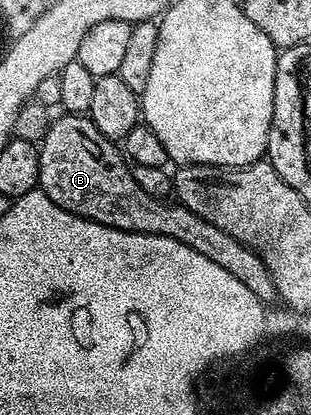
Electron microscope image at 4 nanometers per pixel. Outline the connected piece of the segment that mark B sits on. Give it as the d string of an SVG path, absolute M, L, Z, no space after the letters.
M66 112L60 115L60 118L58 115L52 121L51 127L45 132L43 141L37 146L39 152L38 189L42 190L45 196L49 196L53 204L65 208L65 212L76 214L85 220L93 220L97 224L114 230L124 230L134 234L160 234L166 238L175 238L181 244L193 248L193 252L201 252L201 256L209 256L213 264L221 264L225 272L237 276L237 280L241 280L241 284L245 284L245 288L249 288L249 292L253 292L253 296L257 296L264 304L276 301L275 284L258 250L251 249L244 242L238 242L233 236L229 236L229 232L209 224L209 220L205 220L200 214L194 214L187 206L179 205L178 201L171 200L171 203L163 202L167 200L156 201L153 195L145 192L145 188L141 188L141 184L137 184L135 171L129 165L122 149L110 138L101 136L101 132L97 132L97 128L91 123L90 117Z

